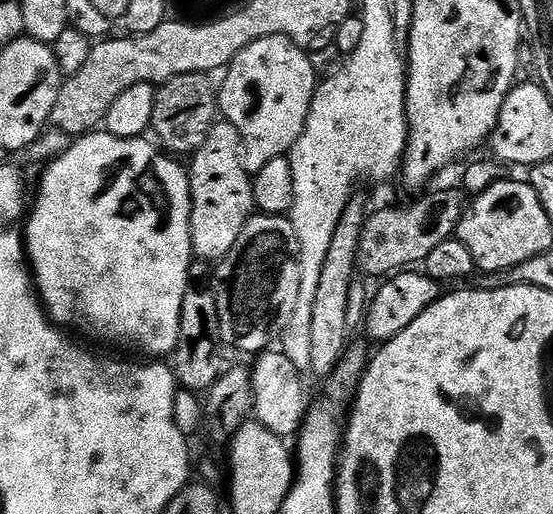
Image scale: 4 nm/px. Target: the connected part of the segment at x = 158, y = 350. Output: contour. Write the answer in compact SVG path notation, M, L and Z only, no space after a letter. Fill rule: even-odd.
M99 129L94 133L80 135L64 155L59 155L47 167L43 180L39 183L39 196L34 196L31 215L31 239L29 235L29 270L37 288L37 294L50 318L56 324L80 323L91 331L96 331L103 339L112 339L123 347L144 351L147 357L167 357L179 346L183 302L189 284L192 282L191 259L191 180L182 162L164 153L154 142L146 143L146 138L122 139L108 135Z

